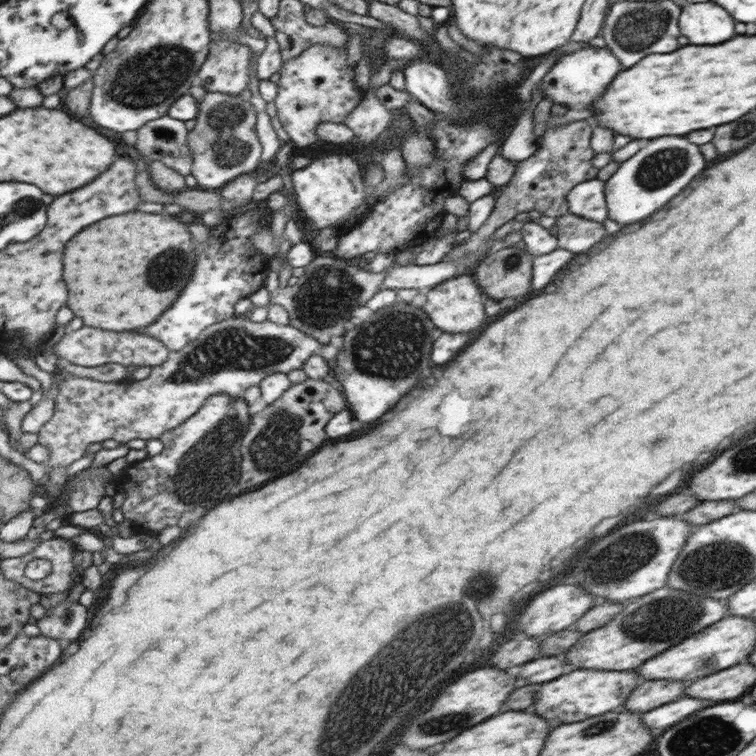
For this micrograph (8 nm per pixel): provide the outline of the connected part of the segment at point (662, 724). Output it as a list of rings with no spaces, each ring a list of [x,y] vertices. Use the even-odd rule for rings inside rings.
[[[685,694],[685,696],[643,713],[642,721],[649,729],[653,728],[657,734],[659,728],[665,732],[665,728],[669,728],[673,724],[685,720],[689,714],[705,708],[707,708],[707,702],[703,702],[703,699],[691,698]]]

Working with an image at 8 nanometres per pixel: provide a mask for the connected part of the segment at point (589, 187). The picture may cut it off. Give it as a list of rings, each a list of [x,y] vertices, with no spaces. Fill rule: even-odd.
[[[595,178],[580,182],[569,189],[565,200],[567,210],[581,218],[591,219],[594,222],[604,222],[607,208],[604,200],[604,182]]]

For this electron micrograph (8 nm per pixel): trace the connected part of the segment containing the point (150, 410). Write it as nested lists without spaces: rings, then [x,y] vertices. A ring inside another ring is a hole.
[[[227,318],[209,326],[198,337],[178,351],[169,351],[167,358],[161,364],[152,366],[147,378],[131,383],[121,384],[95,380],[93,376],[81,377],[73,373],[65,373],[65,379],[59,377],[59,395],[55,404],[55,414],[50,422],[38,433],[39,444],[47,447],[50,457],[43,463],[46,477],[53,467],[73,464],[85,456],[91,444],[102,443],[105,440],[115,440],[117,443],[127,443],[129,440],[159,439],[169,430],[176,429],[187,418],[197,412],[197,409],[213,394],[229,394],[231,398],[242,398],[243,392],[249,386],[258,386],[273,373],[290,373],[299,370],[303,362],[310,356],[320,352],[320,344],[303,334],[293,326],[269,322],[252,322],[246,318]]]

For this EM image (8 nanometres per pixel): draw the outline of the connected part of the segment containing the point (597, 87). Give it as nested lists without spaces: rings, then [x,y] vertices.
[[[588,46],[556,60],[543,76],[539,88],[543,92],[542,98],[547,98],[552,104],[563,104],[568,109],[586,109],[595,98],[603,94],[603,90],[621,69],[619,60],[606,47]]]

